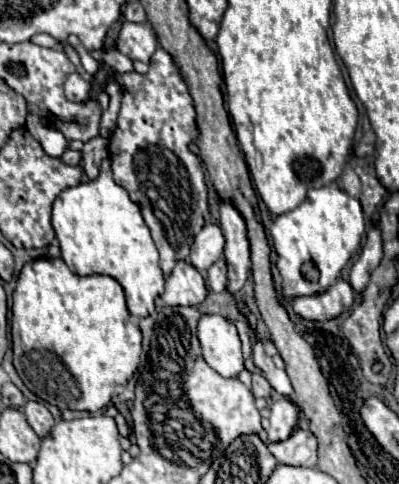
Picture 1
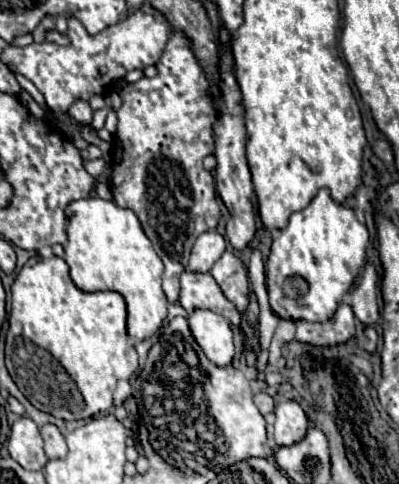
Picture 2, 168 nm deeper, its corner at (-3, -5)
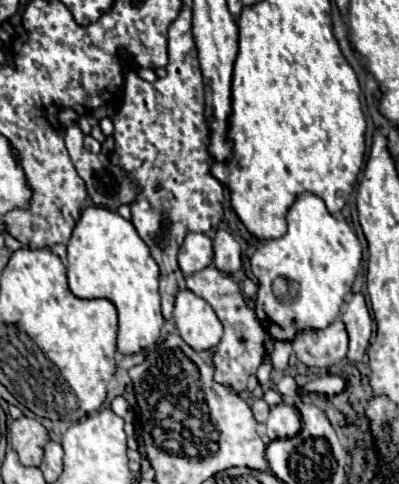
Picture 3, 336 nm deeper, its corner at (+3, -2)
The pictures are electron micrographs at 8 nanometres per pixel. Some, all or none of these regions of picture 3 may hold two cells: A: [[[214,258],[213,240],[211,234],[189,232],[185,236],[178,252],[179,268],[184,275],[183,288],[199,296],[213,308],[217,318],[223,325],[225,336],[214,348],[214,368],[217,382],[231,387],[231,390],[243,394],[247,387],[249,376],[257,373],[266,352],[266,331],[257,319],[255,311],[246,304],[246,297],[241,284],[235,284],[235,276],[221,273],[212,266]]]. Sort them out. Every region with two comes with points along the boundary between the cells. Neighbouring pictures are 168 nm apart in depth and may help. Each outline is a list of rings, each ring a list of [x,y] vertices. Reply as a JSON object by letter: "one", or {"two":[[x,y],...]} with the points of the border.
{"A":{"two":[[211,265],[207,265],[184,277]]}}

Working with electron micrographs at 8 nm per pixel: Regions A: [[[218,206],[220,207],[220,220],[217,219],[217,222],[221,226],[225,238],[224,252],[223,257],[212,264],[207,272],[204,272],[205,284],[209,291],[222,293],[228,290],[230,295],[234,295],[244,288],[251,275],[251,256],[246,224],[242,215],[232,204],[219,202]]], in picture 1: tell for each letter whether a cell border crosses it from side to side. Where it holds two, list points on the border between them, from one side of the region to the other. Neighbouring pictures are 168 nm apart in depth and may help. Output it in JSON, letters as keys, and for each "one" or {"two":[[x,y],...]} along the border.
{"A":{"two":[[223,257],[226,265],[226,289]]}}

